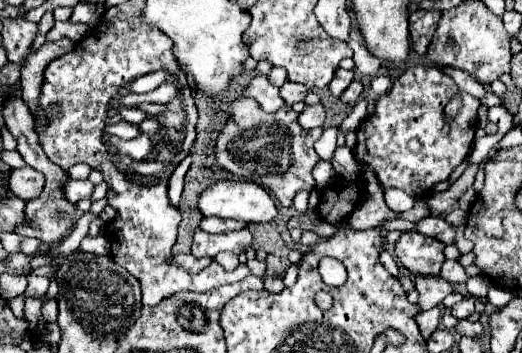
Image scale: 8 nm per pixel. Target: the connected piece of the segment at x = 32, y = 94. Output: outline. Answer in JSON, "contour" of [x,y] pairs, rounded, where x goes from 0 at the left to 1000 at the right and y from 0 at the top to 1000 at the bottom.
{"contour":[[[119,108],[111,119],[88,119],[65,159],[54,164],[54,181],[42,193],[42,283],[50,283],[77,368],[92,363],[92,329],[73,295],[77,255],[84,238],[84,198],[100,170],[130,153],[134,142],[138,142],[134,108]]]}

